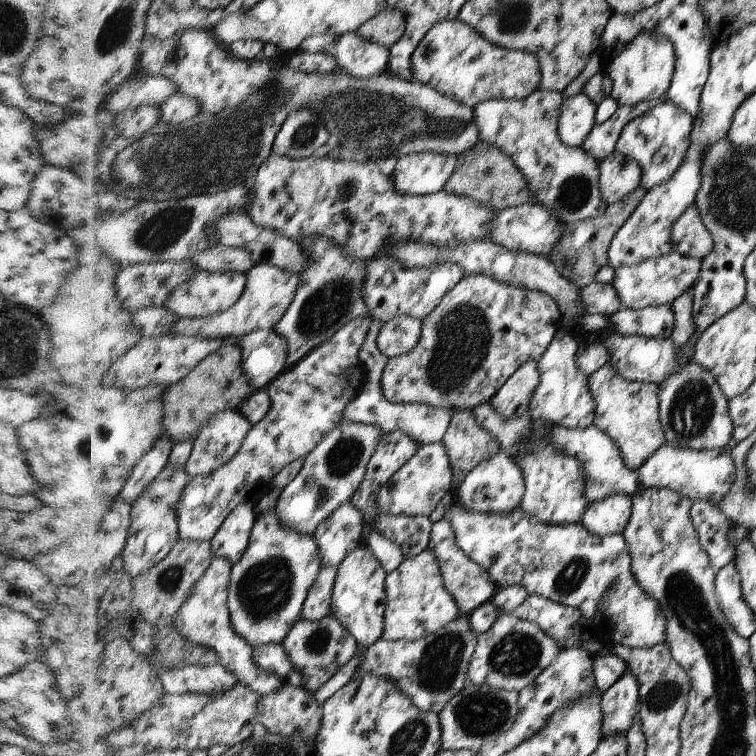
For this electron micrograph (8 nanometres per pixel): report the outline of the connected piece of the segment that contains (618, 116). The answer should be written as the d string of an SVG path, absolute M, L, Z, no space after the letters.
M668 93L658 100L643 101L635 106L619 106L618 110L606 122L594 125L581 147L598 162L608 158L612 155L612 152L616 151L615 146L624 126L630 120L642 116L648 109L654 108L657 104L662 104L666 99L668 99Z

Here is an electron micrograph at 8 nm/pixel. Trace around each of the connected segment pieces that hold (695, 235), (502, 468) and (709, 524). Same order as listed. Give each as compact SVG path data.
M696 205L690 206L672 226L674 249L690 258L703 259L710 254L713 238L699 215Z
M498 451L496 456L481 462L474 470L466 473L457 493L455 503L464 506L466 510L490 512L490 514L512 514L521 508L525 498L525 478L517 463L506 452Z
M693 501L692 517L701 546L708 552L713 569L722 573L735 560L734 546L728 540L733 520L726 518L718 505L708 501Z

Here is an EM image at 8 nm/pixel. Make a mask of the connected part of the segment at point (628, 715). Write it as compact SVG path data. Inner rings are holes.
M630 668L624 670L620 680L602 693L601 709L604 711L602 741L612 734L627 734L632 722L638 719L640 706L637 680Z

